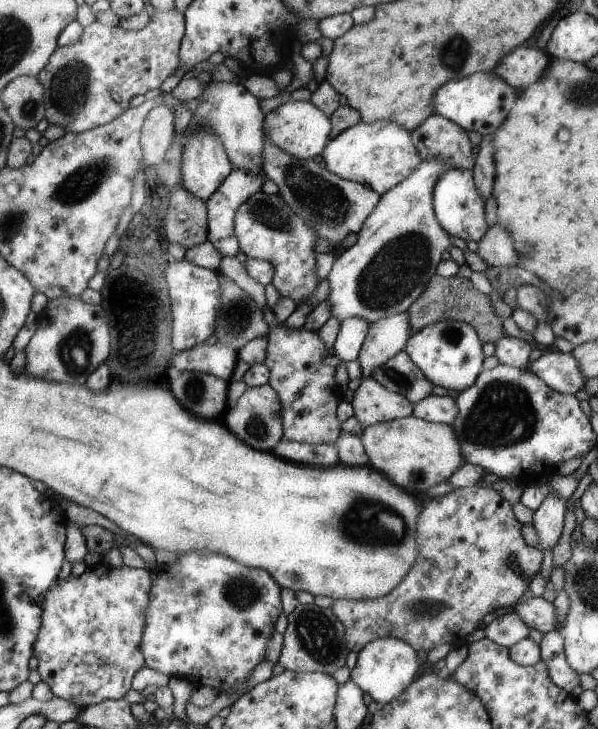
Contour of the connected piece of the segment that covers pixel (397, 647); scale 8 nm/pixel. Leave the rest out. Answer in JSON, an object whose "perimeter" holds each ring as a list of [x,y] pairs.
{"perimeter":[[[377,638],[359,652],[356,666],[351,670],[351,679],[360,690],[370,694],[374,701],[386,704],[398,698],[413,684],[418,670],[418,654],[413,646],[397,638]]]}

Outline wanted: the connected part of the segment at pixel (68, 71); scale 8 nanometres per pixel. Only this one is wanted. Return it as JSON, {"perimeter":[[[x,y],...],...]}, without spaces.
{"perimeter":[[[175,7],[166,12],[152,9],[149,17],[148,24],[140,30],[124,30],[120,25],[106,26],[102,22],[92,22],[84,27],[76,44],[57,48],[49,64],[36,76],[45,90],[45,118],[49,124],[64,128],[66,133],[82,133],[106,125],[128,110],[128,102],[136,94],[144,95],[148,90],[160,88],[162,82],[176,72],[180,62],[180,42],[185,36],[185,14]]]}

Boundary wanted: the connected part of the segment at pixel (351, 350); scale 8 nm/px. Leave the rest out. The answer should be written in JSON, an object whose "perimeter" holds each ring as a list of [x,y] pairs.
{"perimeter":[[[358,317],[341,320],[340,330],[334,342],[334,352],[344,362],[356,360],[364,340],[369,334],[370,324],[367,320]]]}

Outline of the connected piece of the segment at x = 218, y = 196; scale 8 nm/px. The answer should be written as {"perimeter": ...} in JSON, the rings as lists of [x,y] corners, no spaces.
{"perimeter":[[[236,170],[226,177],[225,182],[212,194],[212,197],[208,198],[207,204],[207,238],[210,244],[220,252],[221,256],[236,257],[241,251],[241,244],[237,239],[237,231],[234,226],[236,221],[238,206],[241,206],[249,200],[250,197],[258,193],[265,181],[268,180],[265,176],[258,176],[258,174],[252,174],[248,170]]]}

